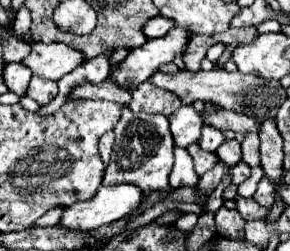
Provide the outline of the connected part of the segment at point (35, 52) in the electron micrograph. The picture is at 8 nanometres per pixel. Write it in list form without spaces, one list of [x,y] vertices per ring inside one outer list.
[[[31,44],[31,54],[21,62],[31,68],[33,74],[47,80],[61,80],[65,74],[75,70],[85,58],[81,52],[65,46],[65,44]]]

